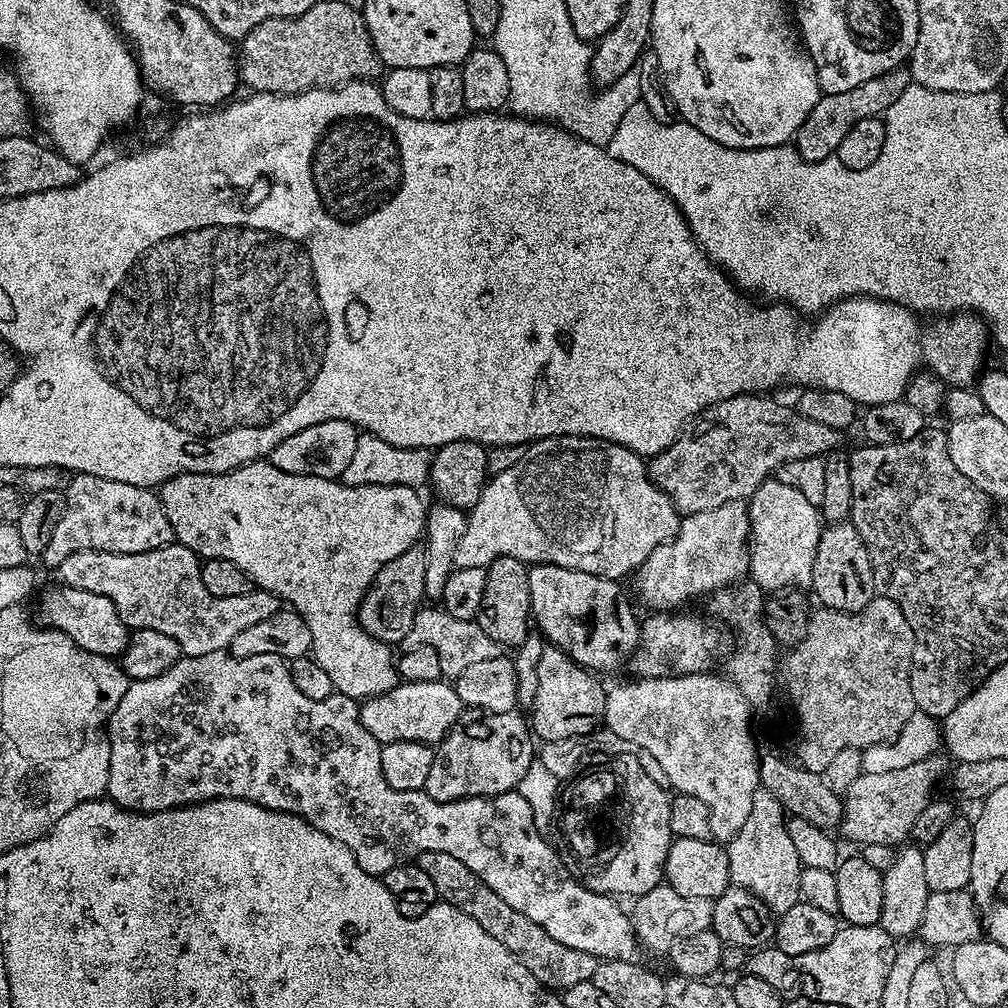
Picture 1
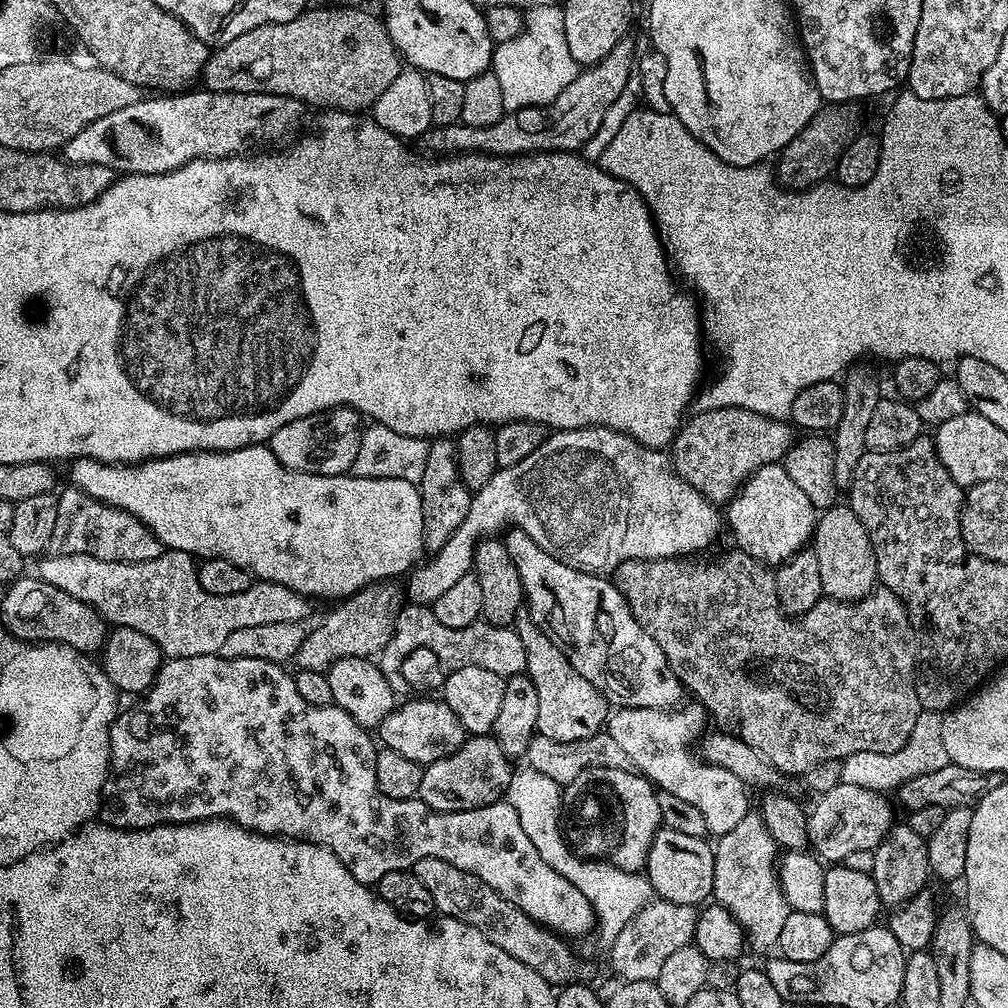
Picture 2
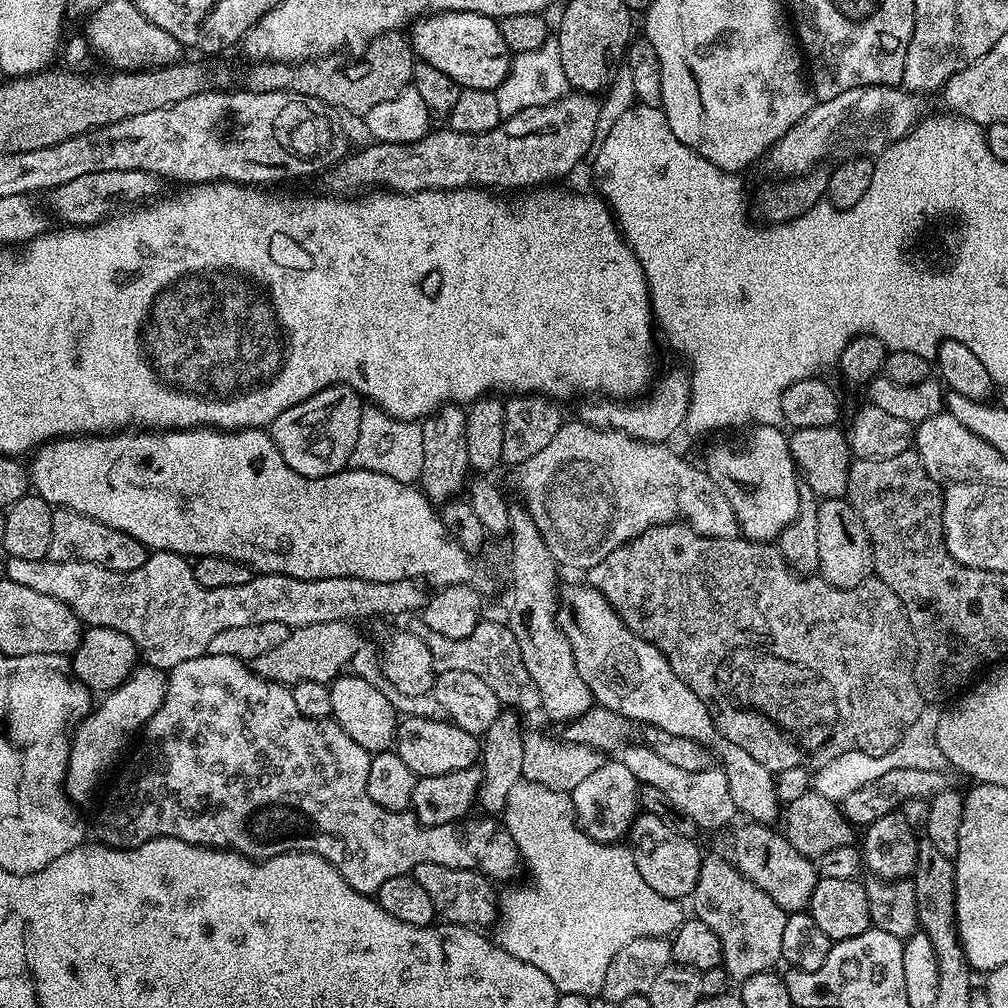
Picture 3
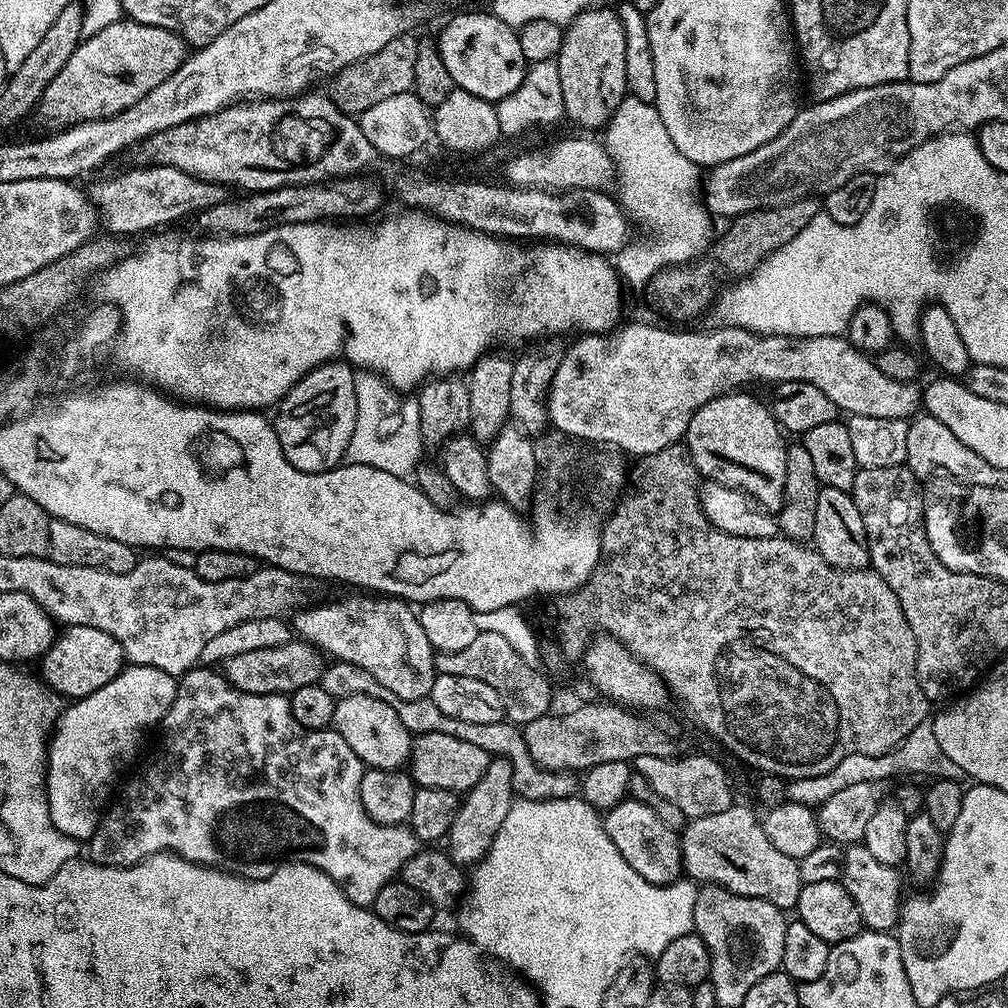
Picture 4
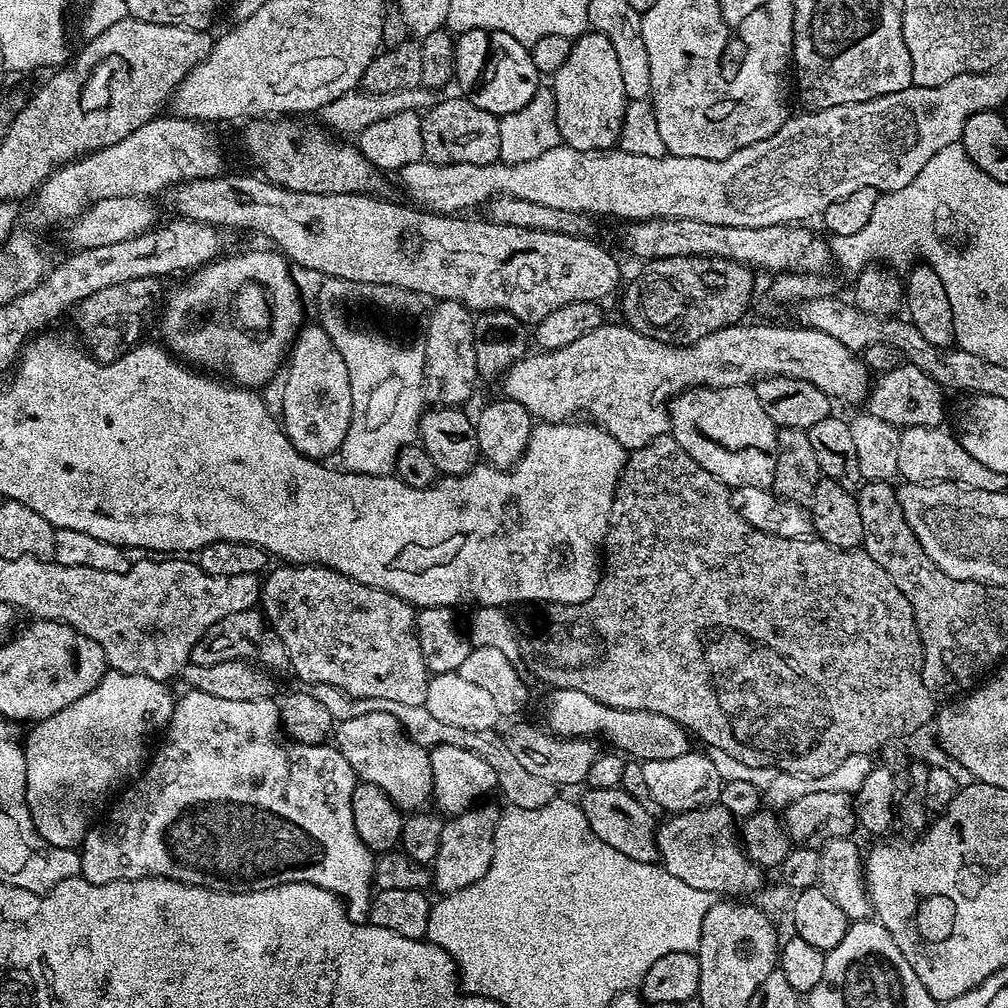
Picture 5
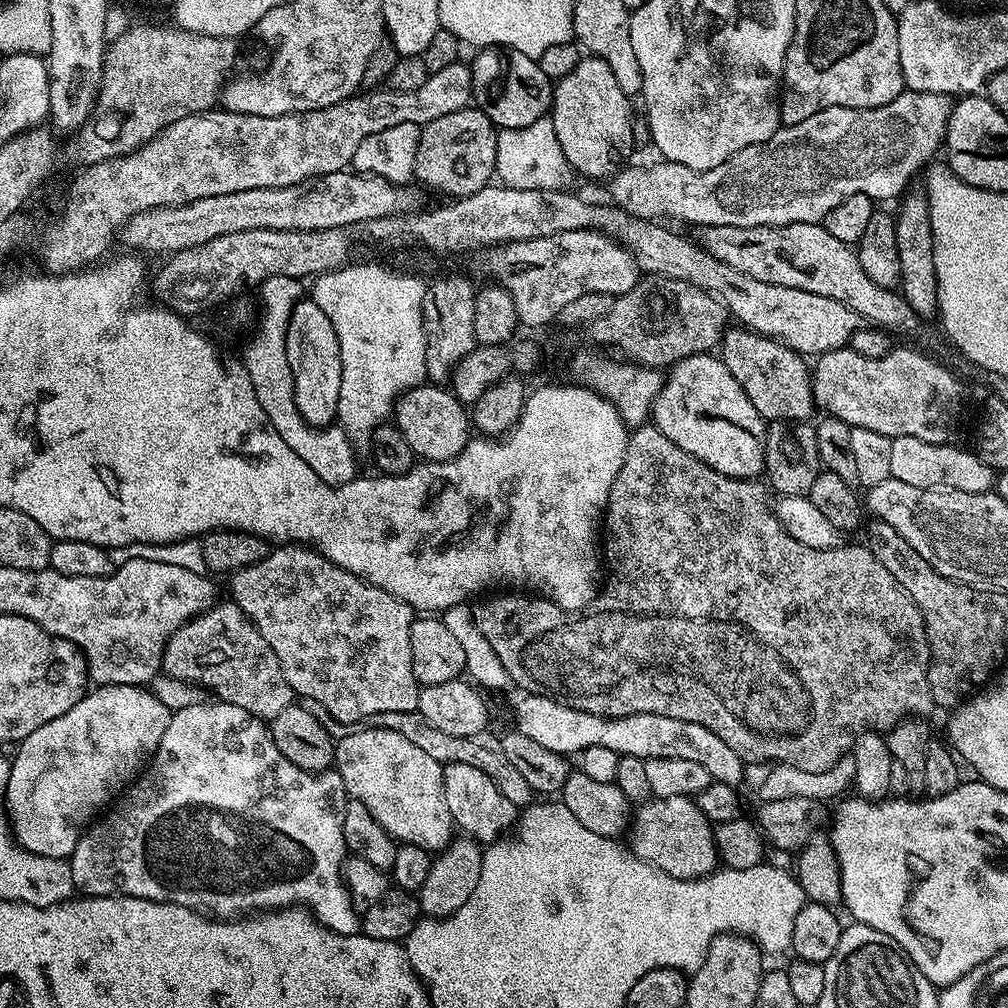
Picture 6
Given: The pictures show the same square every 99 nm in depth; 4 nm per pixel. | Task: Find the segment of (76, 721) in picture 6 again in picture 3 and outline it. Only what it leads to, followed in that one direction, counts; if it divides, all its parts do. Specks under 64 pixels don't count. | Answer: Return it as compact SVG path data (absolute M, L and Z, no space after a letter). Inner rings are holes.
M139 667L127 683L103 697L104 704L97 703L92 711L76 725L72 733L72 749L68 755L68 774L65 791L72 803L83 806L100 784L100 775L119 758L132 735L139 733L148 719L162 706L168 677L159 668Z

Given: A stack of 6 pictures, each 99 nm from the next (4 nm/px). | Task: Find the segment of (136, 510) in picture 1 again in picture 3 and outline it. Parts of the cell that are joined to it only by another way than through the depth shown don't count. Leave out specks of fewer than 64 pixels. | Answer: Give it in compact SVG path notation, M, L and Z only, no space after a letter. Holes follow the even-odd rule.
M57 507L52 514L52 537L47 559L58 562L85 560L94 566L102 566L115 572L138 570L142 562L146 562L150 549L138 538L130 538L122 530L114 530L114 526L106 526L106 522L98 522L86 514L78 514L73 508Z

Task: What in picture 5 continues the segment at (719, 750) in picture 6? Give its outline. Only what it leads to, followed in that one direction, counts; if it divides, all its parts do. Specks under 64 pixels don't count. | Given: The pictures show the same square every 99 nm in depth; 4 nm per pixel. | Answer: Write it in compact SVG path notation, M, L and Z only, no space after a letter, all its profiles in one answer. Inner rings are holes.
M552 688L549 691L548 701L544 704L544 720L549 732L556 736L578 736L581 738L599 738L601 741L609 740L611 747L617 753L631 758L636 762L646 760L657 760L658 758L678 758L690 750L690 733L683 728L674 718L666 718L666 714L654 714L646 710L622 710L621 708L611 708L594 698L590 694L582 694L582 690L573 688Z

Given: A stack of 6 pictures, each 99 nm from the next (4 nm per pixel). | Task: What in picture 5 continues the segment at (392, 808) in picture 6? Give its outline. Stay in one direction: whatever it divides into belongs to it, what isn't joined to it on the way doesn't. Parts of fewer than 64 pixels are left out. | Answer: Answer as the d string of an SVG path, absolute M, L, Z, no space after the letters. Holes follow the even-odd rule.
M379 710L373 712L360 712L357 716L352 716L349 720L344 720L335 725L334 744L350 762L350 766L356 772L357 781L373 784L391 797L399 807L408 814L423 809L424 804L433 799L432 795L432 771L430 770L429 749L418 746L404 733L404 727L390 714Z

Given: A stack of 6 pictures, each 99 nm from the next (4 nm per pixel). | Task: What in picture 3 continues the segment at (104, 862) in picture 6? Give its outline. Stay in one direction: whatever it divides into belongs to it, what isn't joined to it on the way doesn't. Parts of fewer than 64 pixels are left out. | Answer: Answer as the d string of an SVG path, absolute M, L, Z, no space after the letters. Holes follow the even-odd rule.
M207 654L199 656L198 658L190 658L190 662L182 662L182 666L174 666L168 673L168 685L166 686L166 694L162 698L162 706L158 706L156 713L148 719L148 723L142 729L142 737L144 736L144 745L140 748L140 757L136 760L136 765L117 782L112 788L112 793L108 796L108 801L104 804L104 809L100 812L100 825L97 826L96 832L98 835L99 843L109 844L111 848L137 848L146 842L150 842L156 836L169 836L170 838L178 838L182 842L190 842L191 844L200 844L204 848L223 848L230 852L239 852L241 856L247 856L249 860L269 860L275 856L280 856L284 852L313 852L322 858L326 858L326 862L330 862L338 870L338 874L342 874L342 878L346 878L346 882L354 890L365 894L374 894L382 886L382 882L388 881L389 878L398 878L399 876L406 876L415 873L416 867L426 862L434 862L438 866L450 866L451 868L471 868L473 872L481 872L483 876L487 876L493 882L499 880L512 880L519 872L522 872L522 861L520 859L520 851L514 842L514 838L509 834L507 828L499 819L493 818L488 814L480 814L477 820L473 818L465 818L456 821L454 824L443 824L442 826L426 826L423 822L416 817L415 812L409 810L406 812L391 812L382 806L378 806L378 802L374 802L374 798L370 798L368 793L368 779L370 778L370 762L372 756L366 751L365 748L360 746L358 742L354 742L354 738L350 738L350 734L346 734L346 730L342 730L342 726L338 726L335 720L329 718L327 720L311 720L302 714L298 714L298 706L294 706L294 698L292 697L291 687L279 684L273 680L262 678L253 672L251 667L245 661L238 658L226 658L222 654L214 654L209 656Z

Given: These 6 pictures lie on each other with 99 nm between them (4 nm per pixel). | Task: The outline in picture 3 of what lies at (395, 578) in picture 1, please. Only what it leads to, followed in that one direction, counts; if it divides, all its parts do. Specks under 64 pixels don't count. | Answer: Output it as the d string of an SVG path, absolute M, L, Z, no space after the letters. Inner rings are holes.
M347 620L293 628L289 631L286 642L267 654L258 654L258 658L251 661L250 667L262 678L285 686L298 682L322 682L331 685L347 669L344 667L355 658L356 651L360 648L360 632L356 628L359 627Z

